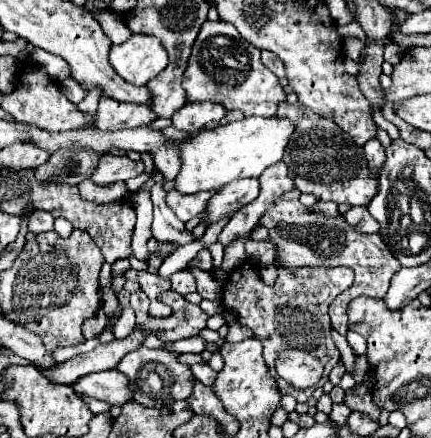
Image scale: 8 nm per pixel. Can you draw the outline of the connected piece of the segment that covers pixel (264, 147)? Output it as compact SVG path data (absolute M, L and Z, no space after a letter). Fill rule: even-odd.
M246 117L242 121L220 125L212 131L204 131L190 141L182 141L182 169L174 181L176 189L190 195L224 187L234 179L260 177L266 167L282 161L284 149L294 129L296 125L286 117Z

